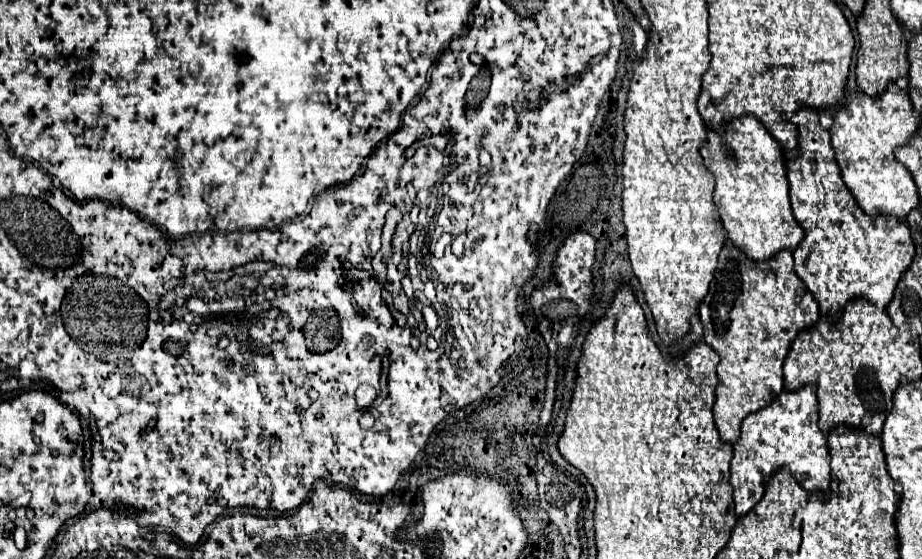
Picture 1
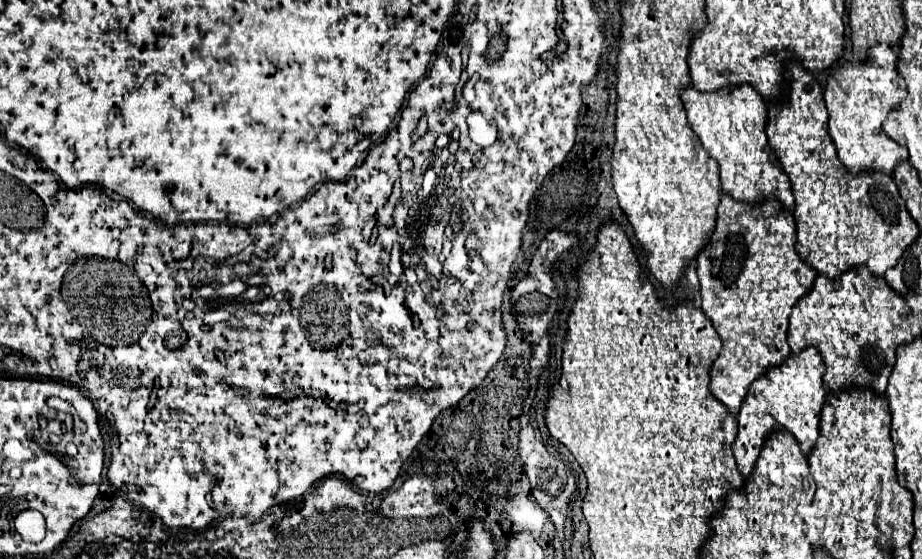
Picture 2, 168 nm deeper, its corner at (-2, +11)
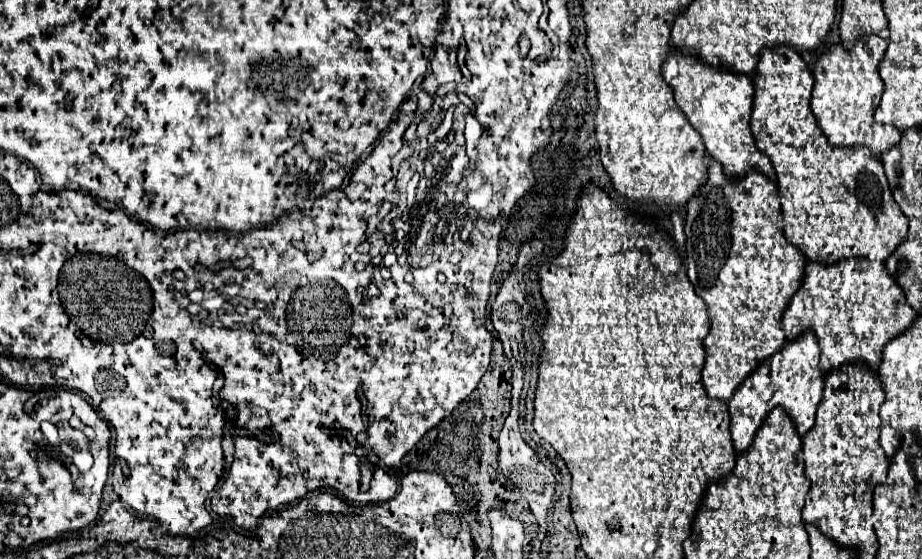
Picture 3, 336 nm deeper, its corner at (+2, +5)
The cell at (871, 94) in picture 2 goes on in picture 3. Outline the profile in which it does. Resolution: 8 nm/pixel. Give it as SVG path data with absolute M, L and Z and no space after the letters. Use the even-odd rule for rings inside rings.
M877 34L861 36L851 50L845 50L841 44L829 46L813 64L813 94L811 110L833 146L859 146L865 144L873 154L881 154L895 146L901 138L901 130L893 124L877 124L873 114L879 106L883 94L883 82L879 78L877 66L883 60L887 40Z

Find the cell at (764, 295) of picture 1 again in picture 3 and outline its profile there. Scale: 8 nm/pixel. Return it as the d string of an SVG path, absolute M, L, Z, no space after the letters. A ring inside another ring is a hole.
M717 160L707 162L707 182L693 194L685 206L685 262L689 280L699 296L705 298L711 328L703 340L705 366L703 386L711 398L729 400L733 390L759 366L757 358L769 358L779 352L785 334L781 316L791 296L799 290L805 270L805 256L783 236L781 202L777 184L761 174L749 170L743 178L727 178Z

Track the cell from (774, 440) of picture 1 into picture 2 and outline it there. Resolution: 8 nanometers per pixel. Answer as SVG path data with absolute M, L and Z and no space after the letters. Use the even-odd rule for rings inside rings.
M805 348L799 356L789 356L781 366L769 370L761 380L755 380L749 386L747 398L743 400L739 420L739 434L733 442L733 454L737 460L739 472L749 478L755 468L755 460L771 432L791 432L801 446L805 456L811 454L819 438L819 420L825 406L825 388L823 388L823 360L815 348Z

